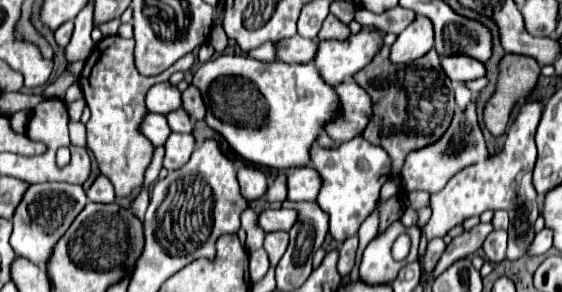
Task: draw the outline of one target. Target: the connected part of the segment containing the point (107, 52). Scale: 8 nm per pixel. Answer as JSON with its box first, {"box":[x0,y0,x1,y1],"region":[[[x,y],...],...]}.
{"box":[80,36,194,196],"region":[[[110,36],[98,42],[92,54],[86,60],[84,72],[80,74],[80,88],[92,112],[90,120],[86,122],[87,148],[94,154],[100,166],[100,172],[112,182],[116,196],[128,196],[136,188],[142,186],[144,170],[150,164],[154,146],[150,140],[140,134],[138,124],[146,116],[144,96],[150,86],[158,82],[166,82],[174,72],[186,72],[194,64],[194,56],[186,54],[170,70],[158,76],[142,76],[134,66],[134,38],[126,39],[122,36]]]}

